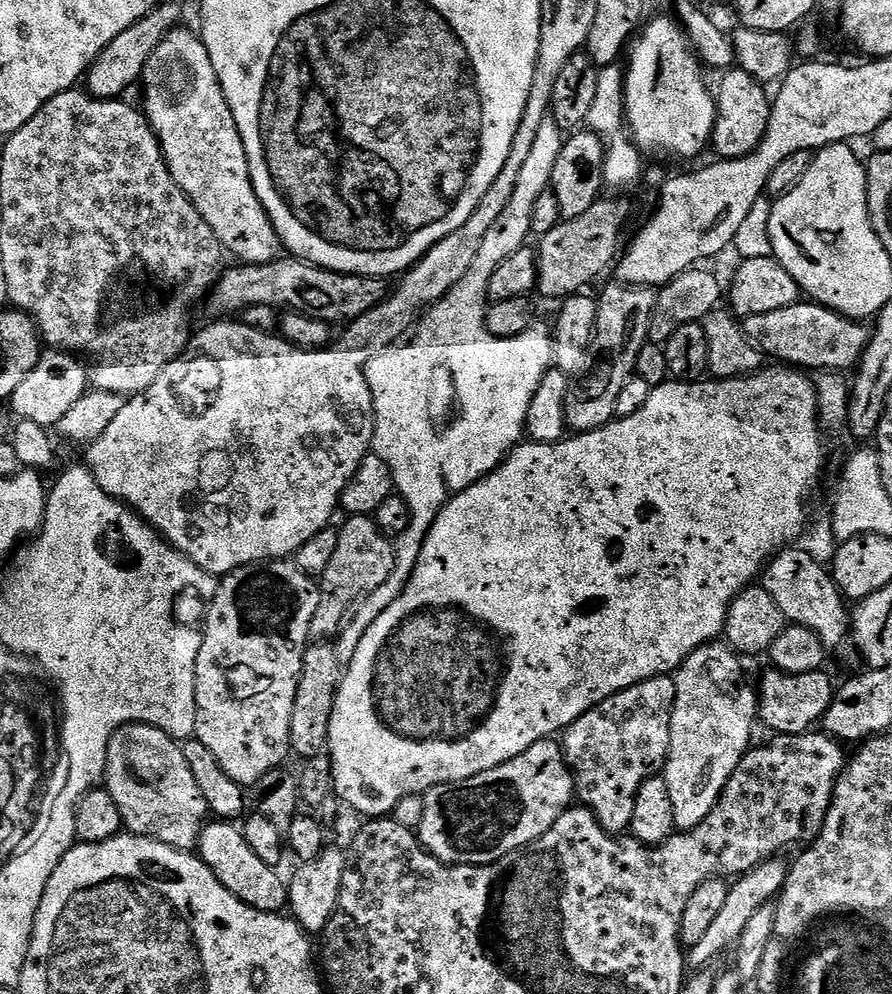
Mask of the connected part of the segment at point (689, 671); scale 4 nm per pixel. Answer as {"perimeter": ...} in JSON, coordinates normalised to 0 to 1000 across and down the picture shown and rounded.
{"perimeter":[[[789,646],[762,667],[756,677],[758,697],[751,722],[751,755],[742,780],[747,795],[751,795],[756,827],[763,837],[780,833],[791,823],[791,819],[800,815],[818,779],[823,779],[827,767],[844,747],[843,731],[850,728],[850,696],[844,689],[843,692],[839,689],[828,663],[831,661],[815,647]]]}

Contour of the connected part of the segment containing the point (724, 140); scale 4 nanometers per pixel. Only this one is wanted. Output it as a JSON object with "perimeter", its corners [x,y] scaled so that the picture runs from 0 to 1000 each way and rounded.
{"perimeter":[[[822,66],[815,71],[811,73],[812,76],[807,80],[807,93],[804,92],[802,94],[802,99],[803,99],[803,126],[800,127],[800,131],[798,132],[798,139],[796,142],[796,149],[797,152],[803,152],[804,154],[802,155],[806,160],[809,161],[826,161],[827,159],[832,159],[836,155],[841,155],[846,149],[854,143],[854,139],[859,135],[859,127],[863,127],[863,115],[865,114],[865,103],[867,103],[867,98],[863,96],[861,97],[861,93],[858,88],[858,86],[852,81],[850,78],[845,78],[841,74],[836,74],[836,70],[832,70],[828,66]]]}

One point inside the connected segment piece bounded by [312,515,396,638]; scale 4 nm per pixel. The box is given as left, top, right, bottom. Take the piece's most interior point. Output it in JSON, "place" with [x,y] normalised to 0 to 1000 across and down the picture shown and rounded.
{"place":[408,561]}

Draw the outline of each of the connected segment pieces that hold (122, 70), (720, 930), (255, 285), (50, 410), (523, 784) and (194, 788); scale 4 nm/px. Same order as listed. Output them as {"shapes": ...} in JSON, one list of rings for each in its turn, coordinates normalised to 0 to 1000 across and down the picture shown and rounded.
{"shapes":[[[[180,2],[173,11],[164,14],[164,18],[150,22],[150,26],[146,26],[146,30],[137,30],[137,34],[132,34],[132,38],[128,38],[128,42],[123,42],[123,46],[119,46],[119,50],[114,50],[114,54],[110,54],[108,61],[99,68],[96,73],[99,96],[105,97],[110,101],[129,101],[138,98],[140,96],[138,93],[151,80],[154,84],[160,77],[164,62],[168,58],[168,54],[173,54],[177,42],[182,42],[182,38],[186,38],[186,34],[202,23],[201,6]]],[[[865,862],[857,865],[849,870],[843,876],[833,878],[816,895],[814,907],[805,922],[803,922],[798,931],[789,940],[789,943],[783,950],[772,953],[769,960],[770,971],[778,976],[793,973],[807,958],[824,951],[827,943],[831,942],[832,936],[841,928],[841,924],[850,916],[858,912],[879,892],[880,884],[883,882],[885,866],[880,862]]],[[[311,260],[308,262],[304,262],[302,266],[275,266],[272,264],[269,264],[263,267],[266,270],[252,269],[250,273],[248,273],[246,282],[243,282],[240,289],[238,289],[238,293],[234,294],[231,299],[233,314],[235,317],[238,317],[234,319],[256,320],[259,319],[261,316],[271,315],[275,310],[294,308],[295,306],[297,306],[298,308],[303,308],[305,310],[314,309],[321,312],[337,314],[339,316],[343,316],[344,318],[351,318],[352,320],[357,320],[358,322],[364,322],[364,324],[367,324],[370,328],[378,328],[377,326],[382,325],[381,327],[385,327],[387,324],[397,323],[402,320],[404,317],[408,317],[411,313],[418,312],[419,309],[424,308],[426,305],[429,304],[429,302],[432,302],[437,293],[436,283],[428,278],[402,278],[401,276],[397,276],[396,274],[376,274],[374,272],[370,272],[369,270],[359,270],[354,266],[348,266],[343,262],[333,262],[331,260],[322,260],[323,262],[318,261],[320,260]]],[[[49,352],[45,355],[45,362],[25,380],[20,392],[16,392],[11,403],[11,413],[15,420],[22,423],[43,425],[43,429],[58,433],[74,421],[74,415],[101,393],[101,370],[89,357],[71,352]]],[[[619,742],[604,744],[581,759],[581,763],[554,771],[554,775],[540,775],[540,779],[531,779],[531,783],[518,787],[489,789],[474,798],[469,844],[483,861],[491,862],[498,869],[548,869],[608,843],[608,839],[626,827],[628,820],[642,812],[645,795],[646,789],[631,752]]],[[[142,728],[129,736],[123,742],[119,759],[115,788],[123,803],[128,803],[128,807],[131,808],[139,833],[147,840],[167,841],[183,849],[207,855],[219,854],[223,850],[224,837],[235,821],[231,803],[226,803],[222,787],[217,787],[217,779],[213,779],[213,771],[209,771],[205,752],[192,740],[187,740],[182,733],[167,728]]]]}

